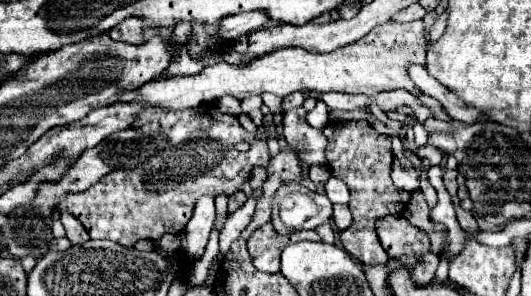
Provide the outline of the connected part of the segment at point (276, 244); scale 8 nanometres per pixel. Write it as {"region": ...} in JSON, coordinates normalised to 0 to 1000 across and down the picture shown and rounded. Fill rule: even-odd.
{"region":[[[510,757],[484,770],[467,807],[467,845],[475,868],[476,895],[493,919],[525,919],[529,845],[552,818],[586,811],[601,818],[605,804],[589,777],[563,777],[548,791],[522,791]]]}

